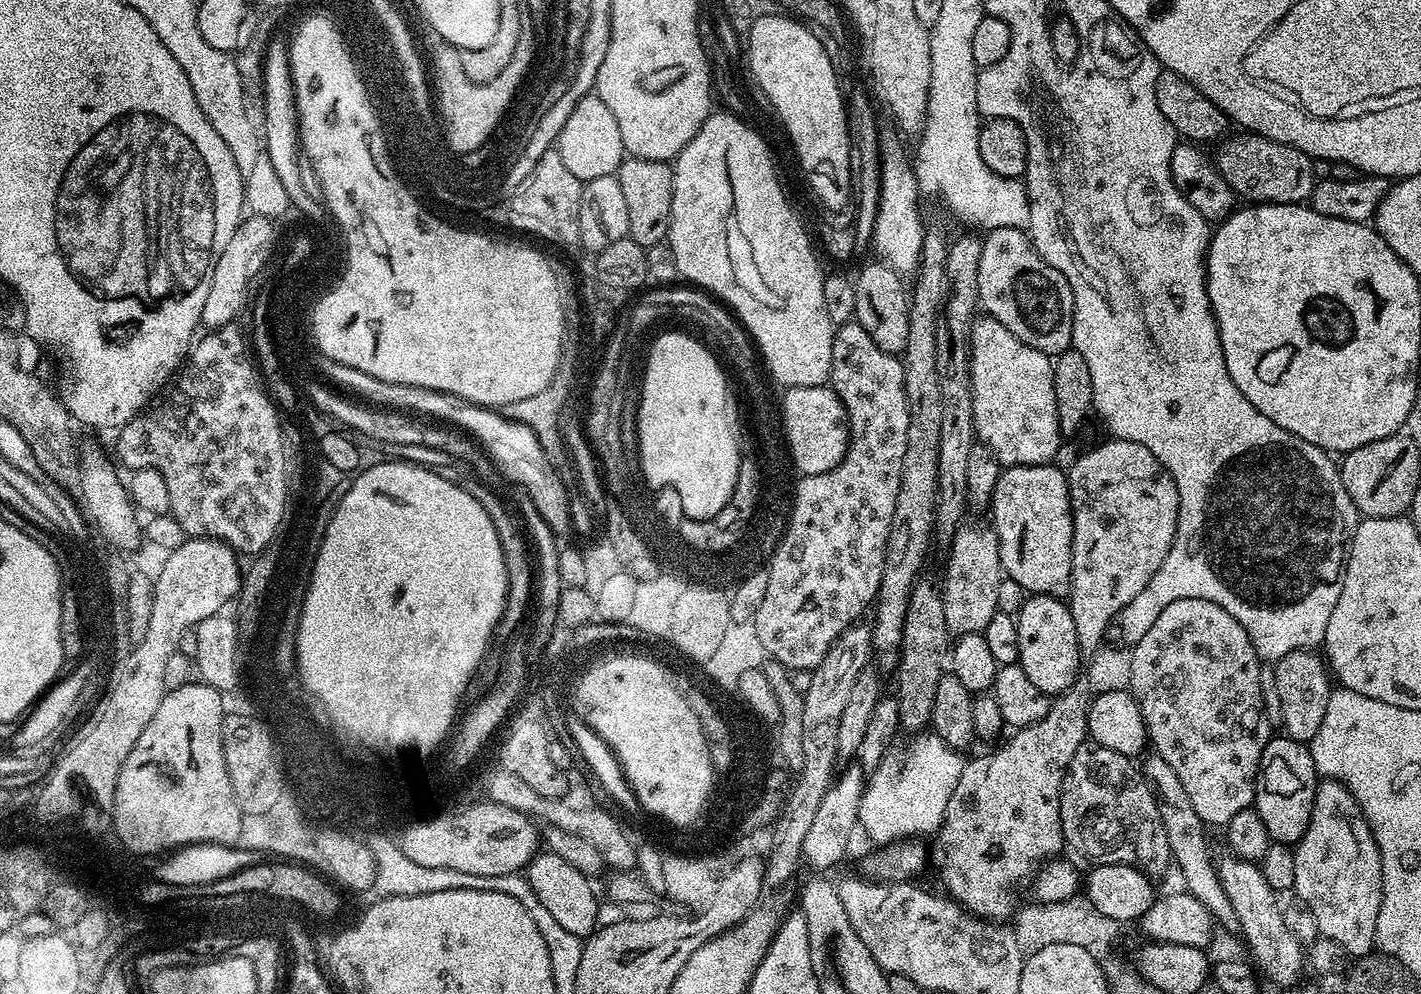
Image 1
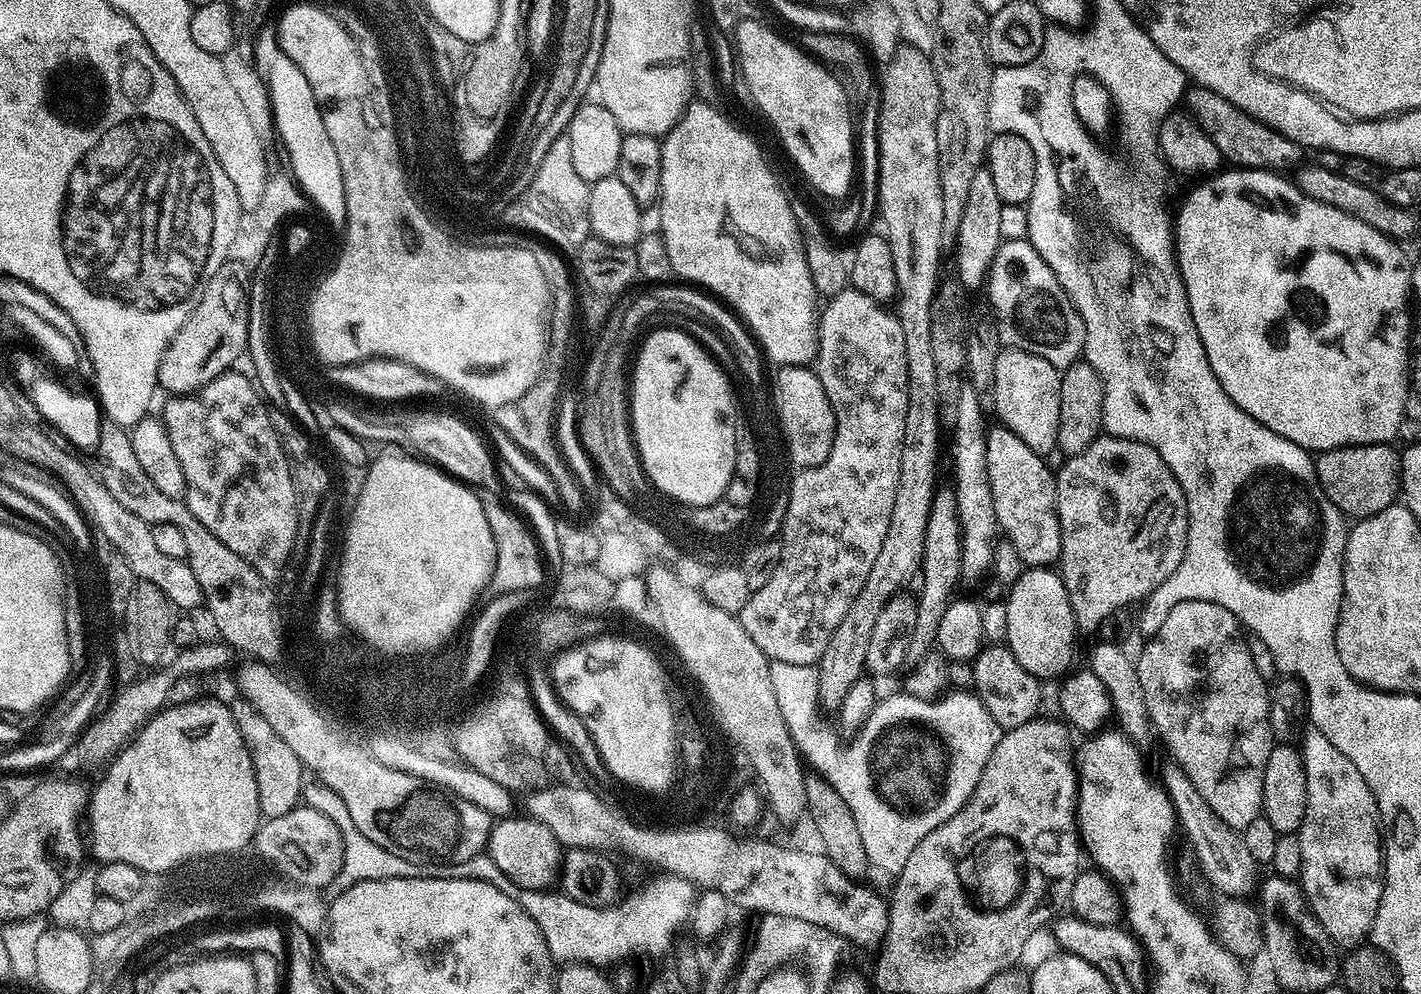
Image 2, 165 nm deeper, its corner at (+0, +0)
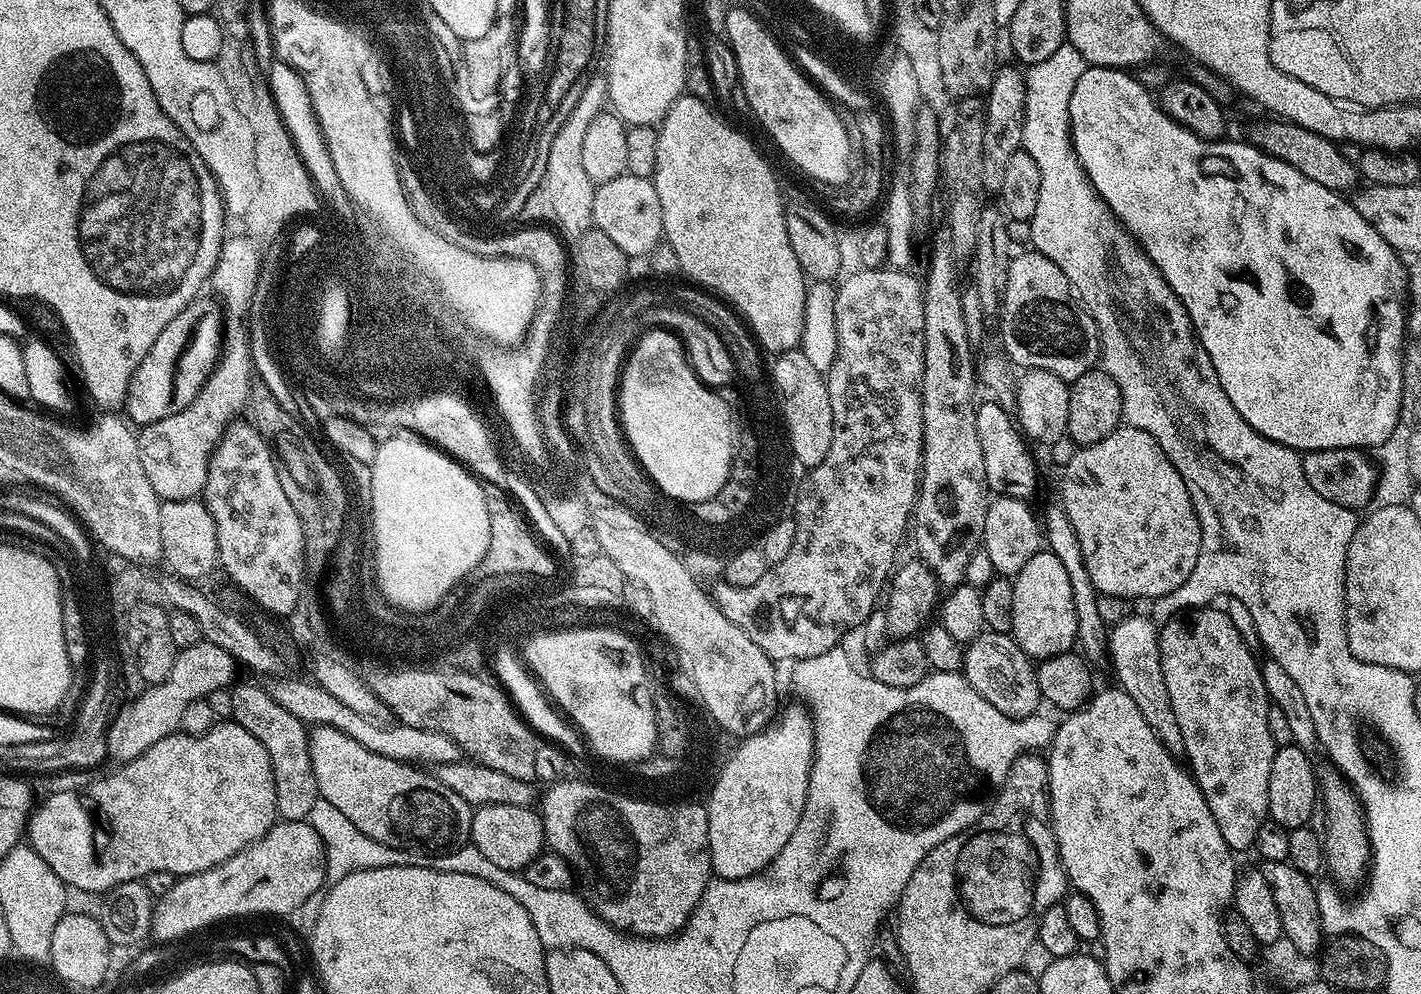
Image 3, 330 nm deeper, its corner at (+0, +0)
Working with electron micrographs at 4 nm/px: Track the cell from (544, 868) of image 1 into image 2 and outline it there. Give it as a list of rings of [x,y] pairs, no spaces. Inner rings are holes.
[[[512,814],[493,823],[492,833],[488,835],[487,855],[498,862],[498,867],[510,882],[526,890],[542,892],[551,889],[557,883],[562,863],[562,845],[542,822],[533,820],[527,815]]]

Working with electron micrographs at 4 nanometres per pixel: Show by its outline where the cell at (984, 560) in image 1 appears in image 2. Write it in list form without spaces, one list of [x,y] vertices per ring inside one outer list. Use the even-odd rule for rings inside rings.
[[[964,383],[960,394],[959,413],[955,426],[950,431],[952,437],[953,464],[952,489],[958,508],[960,541],[962,542],[962,566],[960,579],[966,585],[978,581],[986,572],[991,571],[994,551],[998,542],[999,524],[994,511],[994,498],[990,489],[989,471],[986,467],[986,438],[988,437],[986,413],[978,402],[977,392],[971,383]]]

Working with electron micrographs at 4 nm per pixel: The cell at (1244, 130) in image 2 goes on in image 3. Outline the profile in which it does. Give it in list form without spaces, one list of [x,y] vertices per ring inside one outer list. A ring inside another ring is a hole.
[[[1279,118],[1266,119],[1268,120],[1258,122],[1249,128],[1247,136],[1249,143],[1264,153],[1278,158],[1279,161],[1293,166],[1299,173],[1306,175],[1310,181],[1318,182],[1320,186],[1325,186],[1326,189],[1334,189],[1341,194],[1348,194],[1357,187],[1357,165],[1351,164],[1346,158],[1342,158],[1340,147],[1335,141],[1323,138],[1320,134],[1306,130],[1305,127],[1298,126],[1296,123],[1290,123]]]

